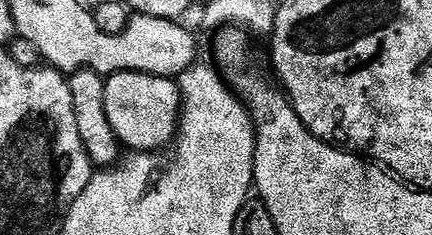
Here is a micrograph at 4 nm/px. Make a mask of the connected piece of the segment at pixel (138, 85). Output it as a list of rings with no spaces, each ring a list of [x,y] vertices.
[[[119,71],[105,78],[104,89],[106,121],[110,121],[110,129],[114,129],[125,148],[132,147],[128,149],[136,153],[156,153],[175,140],[182,114],[180,89],[175,78]]]

